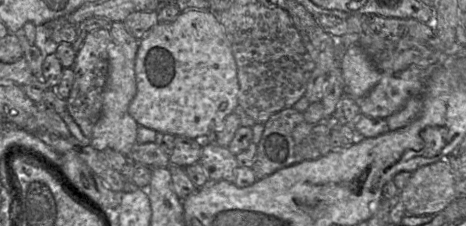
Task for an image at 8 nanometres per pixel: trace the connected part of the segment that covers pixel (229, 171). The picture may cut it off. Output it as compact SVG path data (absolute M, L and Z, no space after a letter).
M207 144L202 147L199 163L206 169L212 181L227 181L234 183L237 164L236 155L227 147Z

